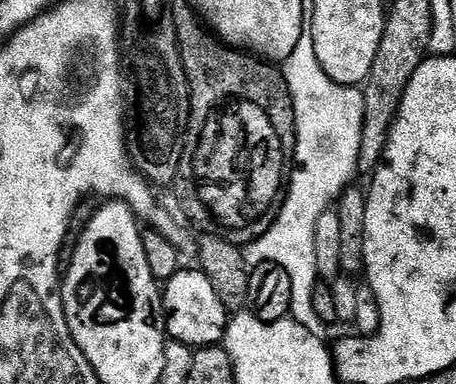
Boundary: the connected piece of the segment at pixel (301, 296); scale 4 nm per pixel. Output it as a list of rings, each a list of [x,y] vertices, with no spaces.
[[[308,32],[302,33],[300,44],[296,44],[296,48],[292,48],[292,56],[286,58],[284,73],[290,94],[294,98],[294,131],[296,132],[294,168],[290,172],[290,184],[286,191],[286,200],[282,203],[282,210],[269,223],[268,228],[263,229],[250,243],[255,242],[250,247],[248,245],[245,247],[244,253],[247,267],[273,264],[286,269],[292,280],[290,314],[295,322],[308,328],[308,332],[322,336],[325,335],[325,330],[328,330],[327,323],[322,322],[312,308],[312,292],[320,280],[314,247],[316,220],[320,220],[323,212],[337,203],[338,197],[355,181],[358,174],[360,132],[364,128],[364,93],[359,87],[341,86],[330,79],[328,72],[320,68],[320,60],[316,60],[314,37]]]

